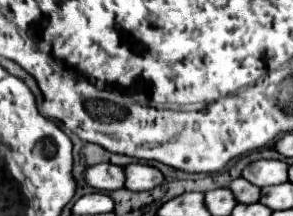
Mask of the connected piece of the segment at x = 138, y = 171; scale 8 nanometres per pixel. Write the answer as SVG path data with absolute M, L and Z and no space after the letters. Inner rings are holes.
M132 163L126 167L126 189L130 191L150 191L164 183L160 169L144 163Z

